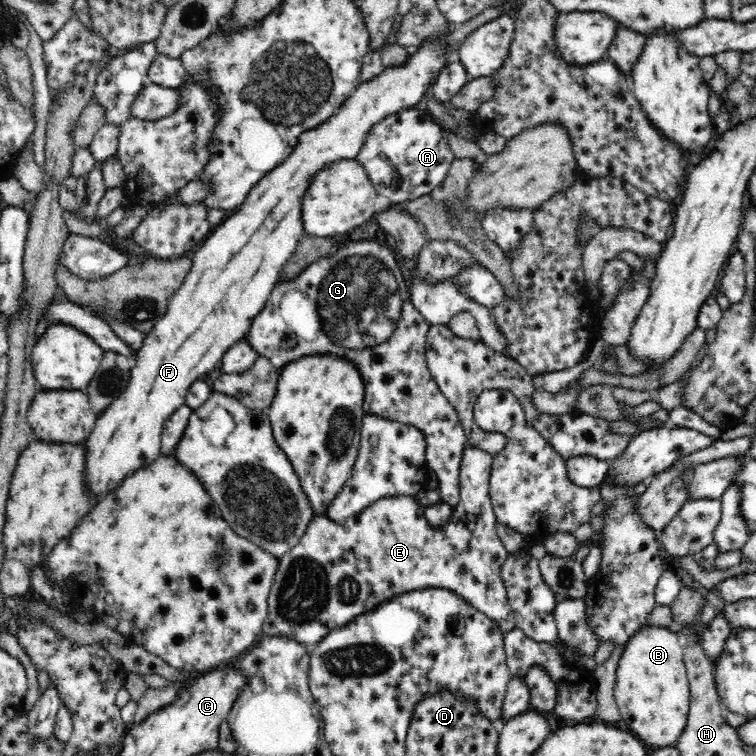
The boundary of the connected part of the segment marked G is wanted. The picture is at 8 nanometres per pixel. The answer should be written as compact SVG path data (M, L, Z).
M382 235L373 241L350 241L340 245L328 257L309 264L298 276L274 283L268 300L254 317L243 340L258 356L267 358L281 369L289 362L303 356L334 355L356 366L366 392L363 411L378 414L389 420L417 426L427 441L426 461L436 475L441 492L441 502L454 507L460 500L459 473L467 437L460 418L448 399L442 394L426 363L428 322L410 300L408 282L402 276L394 253L388 249Z

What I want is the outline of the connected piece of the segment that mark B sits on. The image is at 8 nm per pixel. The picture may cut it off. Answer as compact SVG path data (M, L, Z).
M646 625L623 646L613 688L617 707L628 730L650 750L674 746L689 711L688 674L674 629Z

